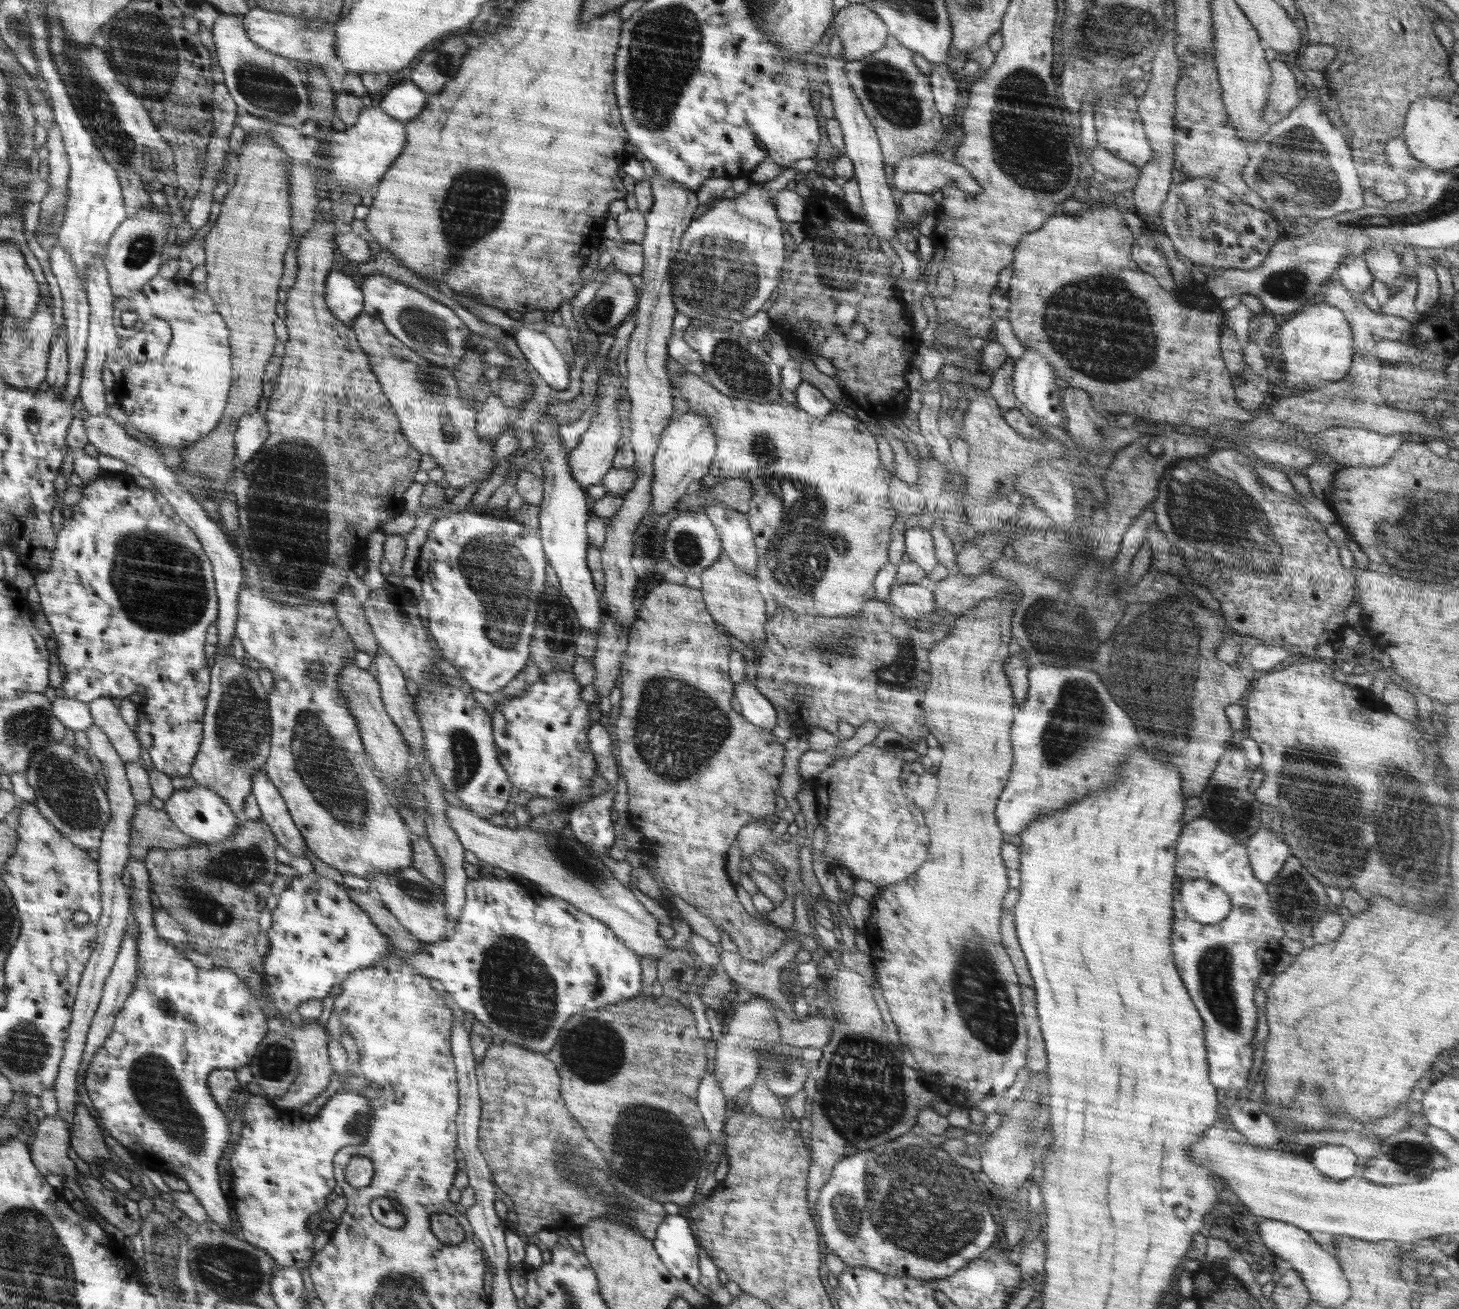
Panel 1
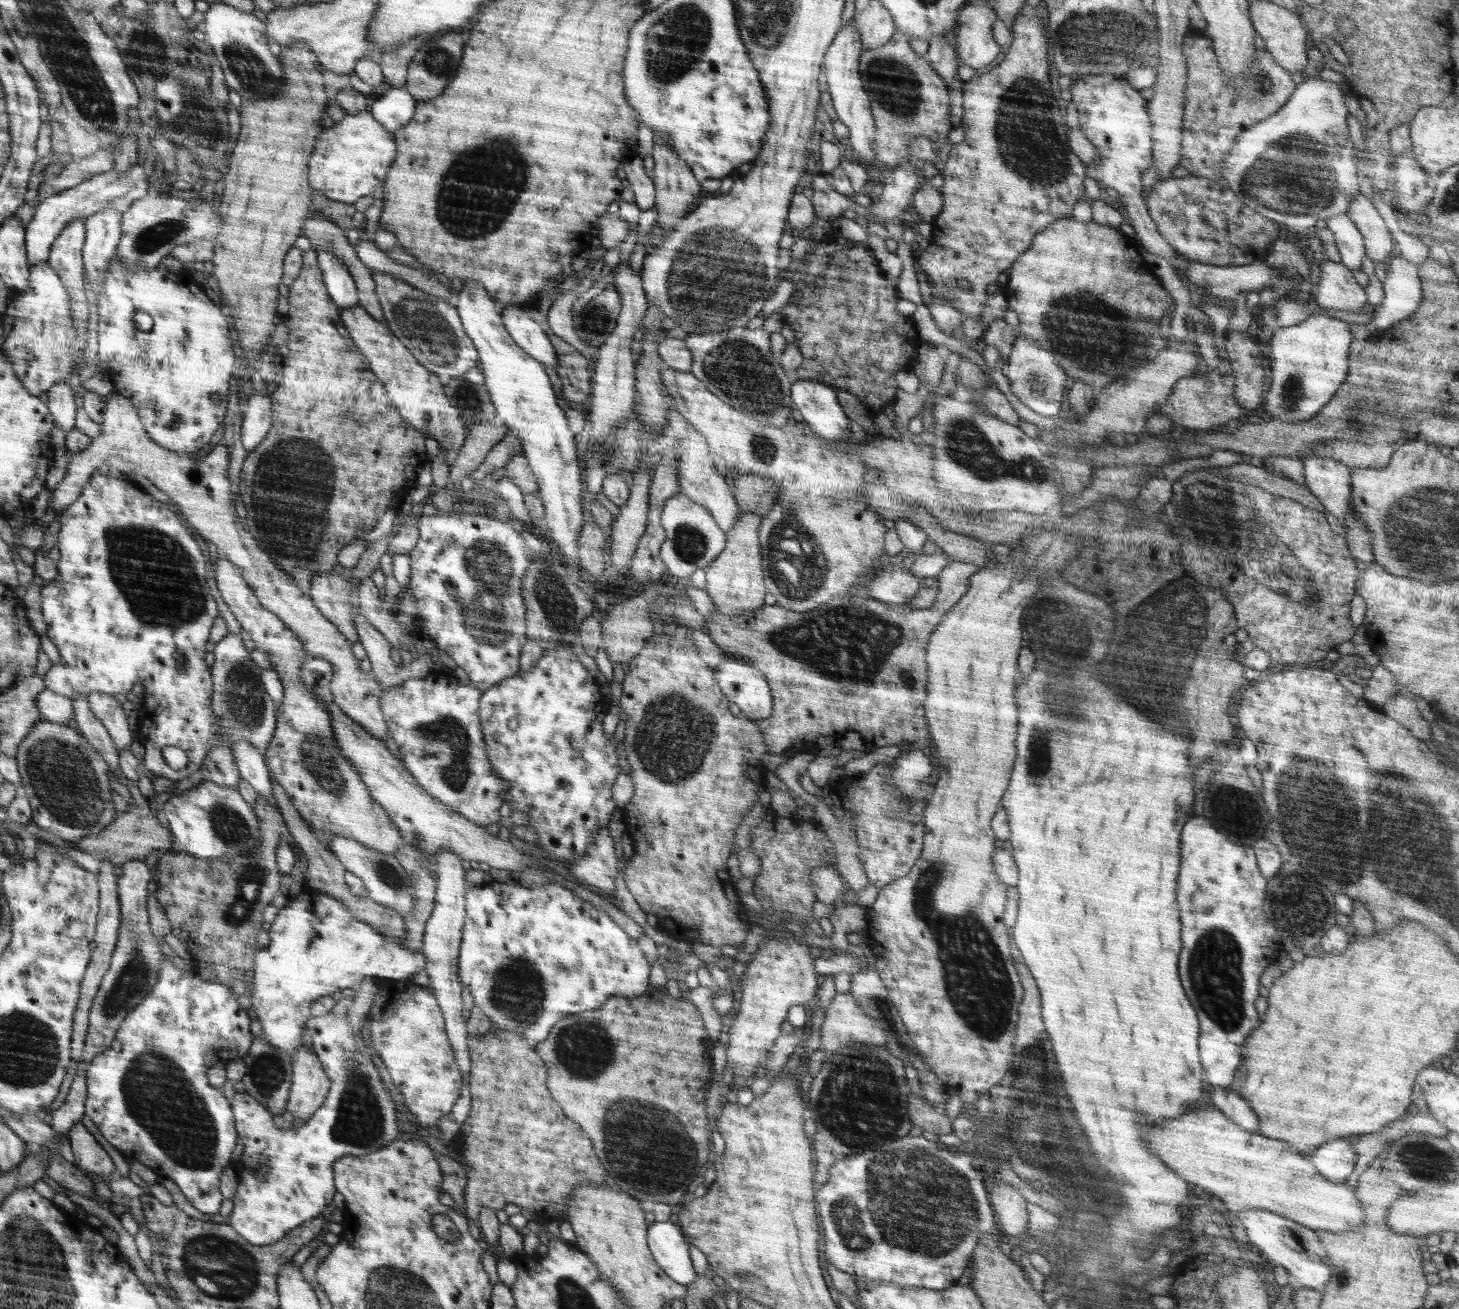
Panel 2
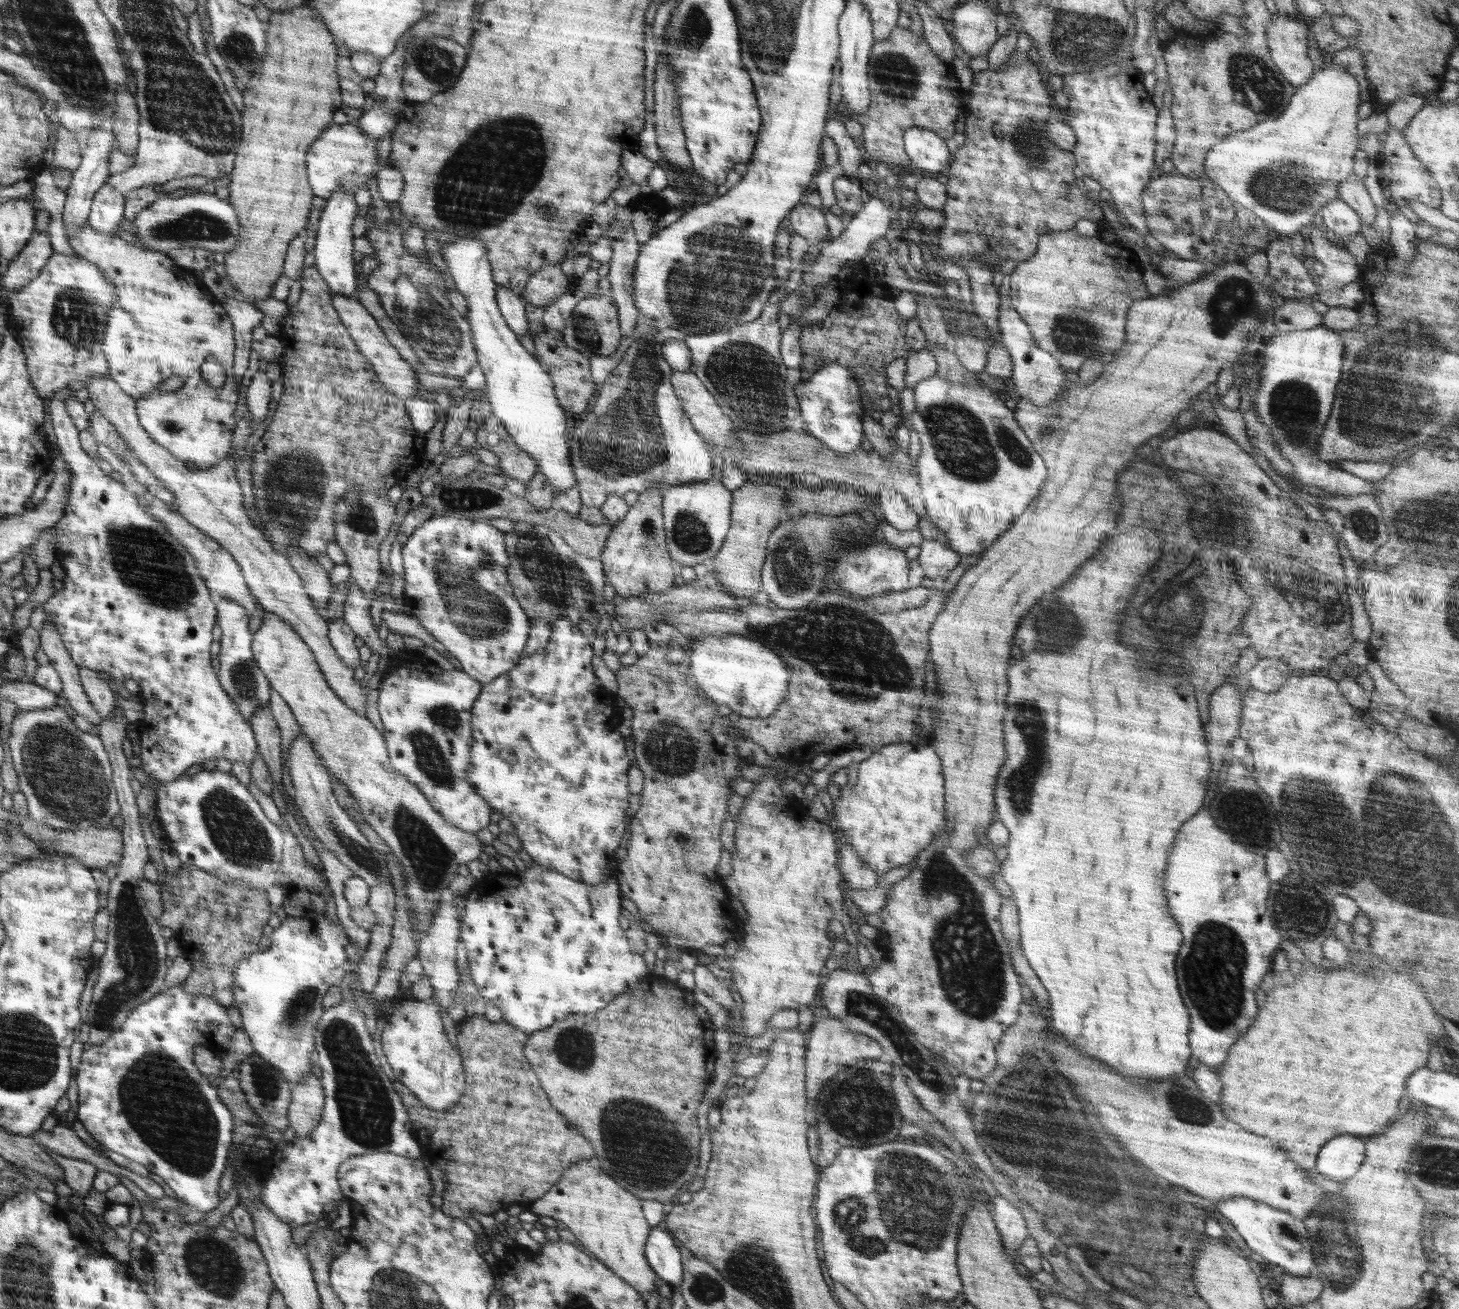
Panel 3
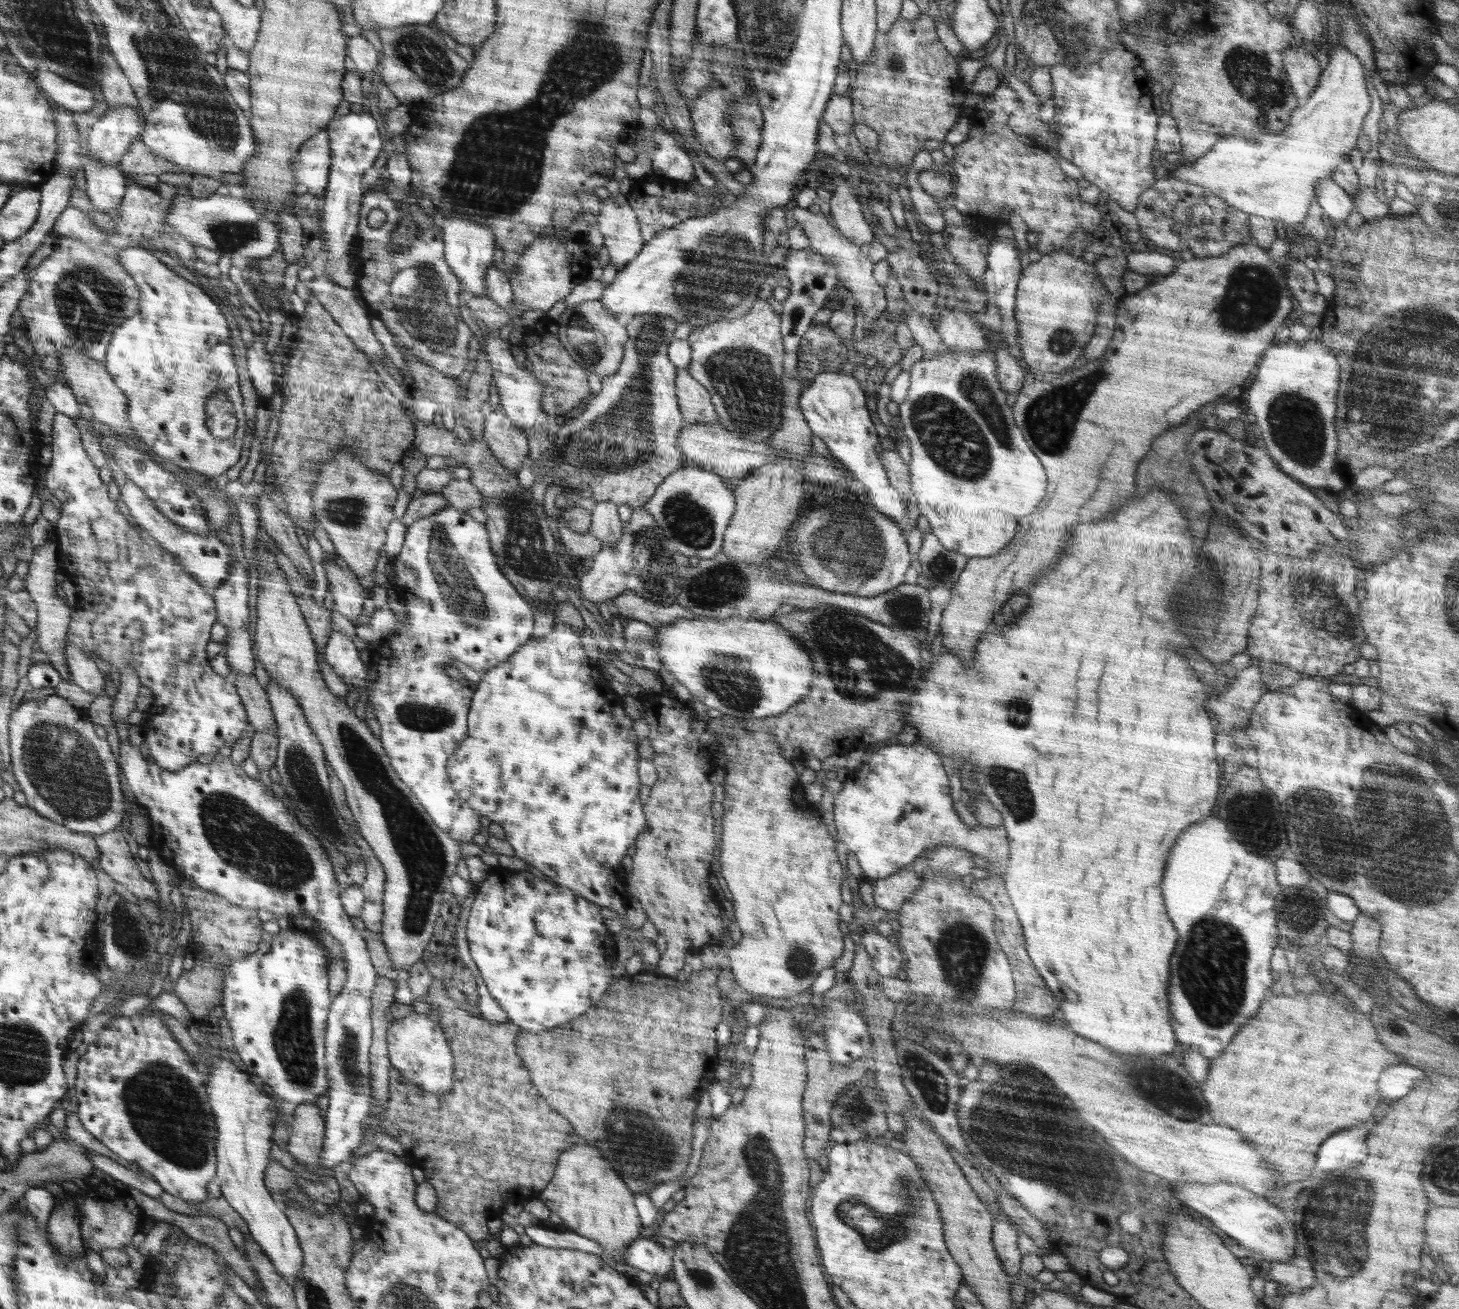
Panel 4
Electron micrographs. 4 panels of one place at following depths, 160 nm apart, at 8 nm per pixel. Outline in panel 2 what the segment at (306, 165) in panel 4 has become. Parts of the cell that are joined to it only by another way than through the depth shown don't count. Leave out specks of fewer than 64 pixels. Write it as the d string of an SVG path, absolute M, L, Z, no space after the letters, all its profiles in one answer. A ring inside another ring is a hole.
M368 110L347 114L342 121L332 128L324 128L319 134L308 159L308 180L313 189L332 200L355 203L362 196L372 195L377 186L385 183L398 154L393 133Z

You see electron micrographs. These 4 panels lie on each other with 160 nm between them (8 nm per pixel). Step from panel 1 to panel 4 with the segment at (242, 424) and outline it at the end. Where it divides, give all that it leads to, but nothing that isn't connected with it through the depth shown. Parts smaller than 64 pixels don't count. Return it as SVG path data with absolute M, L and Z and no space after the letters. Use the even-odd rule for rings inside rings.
M255 334L255 340L247 346L247 365L258 397L270 398L274 392L276 377L271 356L260 335Z

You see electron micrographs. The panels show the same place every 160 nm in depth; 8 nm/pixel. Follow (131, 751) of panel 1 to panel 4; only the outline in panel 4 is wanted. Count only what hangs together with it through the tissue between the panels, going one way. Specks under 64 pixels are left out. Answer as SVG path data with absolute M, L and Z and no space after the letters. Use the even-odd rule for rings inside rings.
M66 644L66 663L70 671L71 682L82 688L86 694L102 696L104 689L104 678L98 674L100 670L96 664L82 652L78 647Z

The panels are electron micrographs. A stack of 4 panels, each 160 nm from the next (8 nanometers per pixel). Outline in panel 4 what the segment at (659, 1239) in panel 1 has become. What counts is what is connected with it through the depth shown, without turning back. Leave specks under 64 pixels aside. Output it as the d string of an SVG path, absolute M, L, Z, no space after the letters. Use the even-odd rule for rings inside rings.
M639 1238L632 1243L630 1248L624 1250L624 1263L632 1268L644 1270L659 1278L670 1278L673 1269L673 1261L666 1248L654 1240L654 1238Z

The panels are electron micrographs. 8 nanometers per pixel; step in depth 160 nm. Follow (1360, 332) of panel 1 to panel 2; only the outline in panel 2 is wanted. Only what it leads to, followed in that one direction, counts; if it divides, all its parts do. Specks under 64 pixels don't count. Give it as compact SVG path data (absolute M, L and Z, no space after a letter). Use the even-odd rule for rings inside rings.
M1321 253L1321 277L1316 302L1323 309L1349 310L1356 313L1367 303L1365 289L1356 281L1346 265L1330 261Z

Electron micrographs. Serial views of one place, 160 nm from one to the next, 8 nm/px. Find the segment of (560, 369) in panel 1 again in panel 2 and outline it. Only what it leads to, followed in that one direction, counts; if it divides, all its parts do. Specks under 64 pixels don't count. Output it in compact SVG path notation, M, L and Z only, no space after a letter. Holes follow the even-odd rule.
M506 307L503 319L508 332L511 332L511 336L530 356L557 372L558 353L543 325L530 318L525 309L518 307Z

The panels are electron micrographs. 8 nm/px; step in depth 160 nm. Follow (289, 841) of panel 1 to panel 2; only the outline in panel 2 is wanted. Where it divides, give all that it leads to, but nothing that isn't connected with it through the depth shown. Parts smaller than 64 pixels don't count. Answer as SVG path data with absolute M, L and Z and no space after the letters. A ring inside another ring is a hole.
M246 741L232 743L229 747L234 753L244 780L253 786L256 793L277 808L277 802L272 796L271 772L267 767L264 754Z

